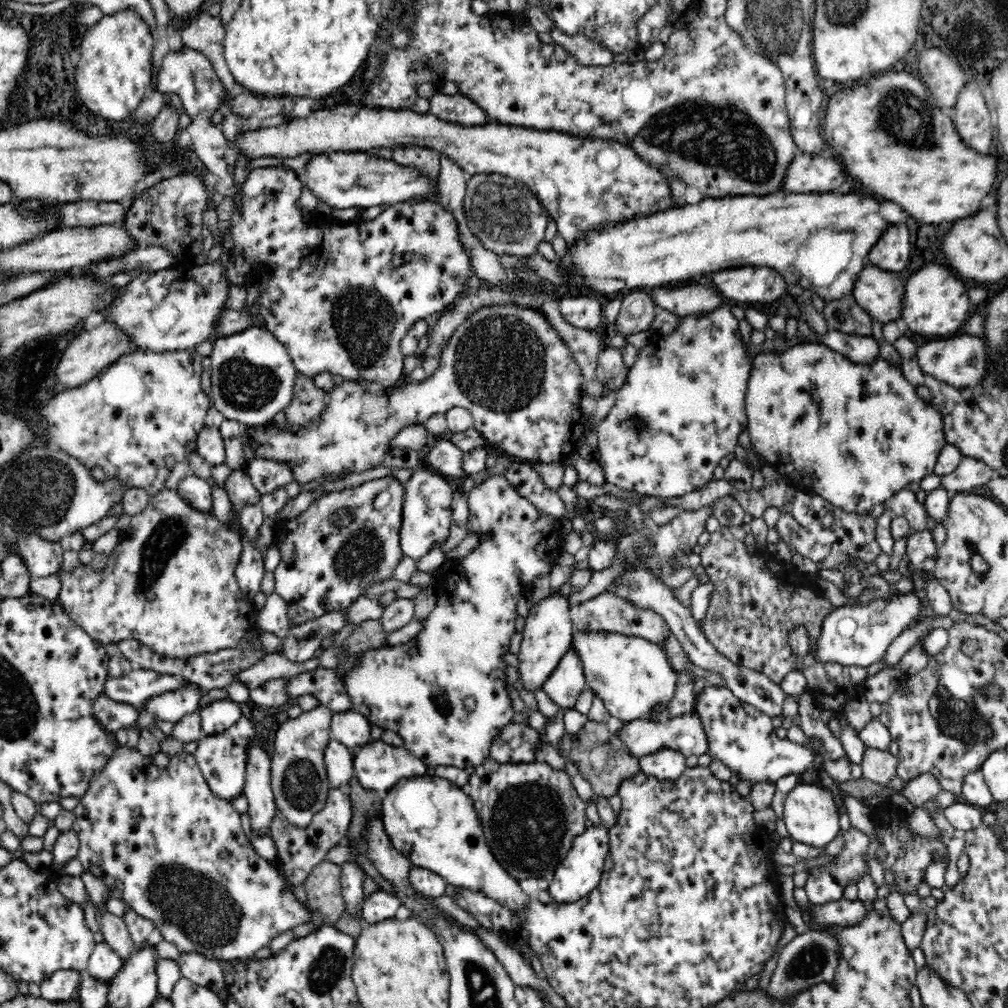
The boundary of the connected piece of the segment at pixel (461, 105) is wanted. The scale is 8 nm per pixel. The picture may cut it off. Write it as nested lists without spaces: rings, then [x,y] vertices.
[[[439,89],[430,100],[430,113],[445,122],[462,127],[485,125],[488,120],[486,113],[474,102],[461,94],[442,95]]]

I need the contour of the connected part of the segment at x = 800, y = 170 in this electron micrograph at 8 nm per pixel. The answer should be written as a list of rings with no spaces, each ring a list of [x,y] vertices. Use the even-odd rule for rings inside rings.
[[[824,153],[824,158],[820,154],[796,154],[788,163],[788,170],[786,170],[786,176],[782,180],[782,188],[780,188],[780,191],[798,194],[826,193],[838,188],[844,182],[844,170],[842,170],[842,166],[838,166],[838,162],[834,158],[826,158],[826,154],[830,153]]]

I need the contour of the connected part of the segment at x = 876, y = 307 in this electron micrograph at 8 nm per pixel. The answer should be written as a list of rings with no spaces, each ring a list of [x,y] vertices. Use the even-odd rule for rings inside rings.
[[[866,262],[854,282],[852,295],[866,314],[885,324],[900,316],[904,285],[904,280],[900,280],[896,273],[883,271]]]

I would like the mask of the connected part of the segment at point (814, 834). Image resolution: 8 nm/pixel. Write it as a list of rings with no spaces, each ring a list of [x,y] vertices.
[[[799,781],[784,800],[781,818],[785,822],[789,836],[794,841],[814,848],[823,848],[840,834],[838,814],[838,806],[836,806],[826,789],[820,785]]]

